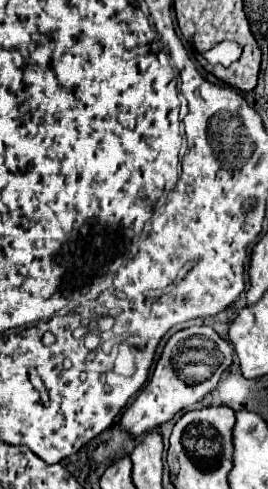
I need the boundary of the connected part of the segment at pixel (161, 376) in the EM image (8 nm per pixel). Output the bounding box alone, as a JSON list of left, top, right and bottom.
[118,326,232,438]

